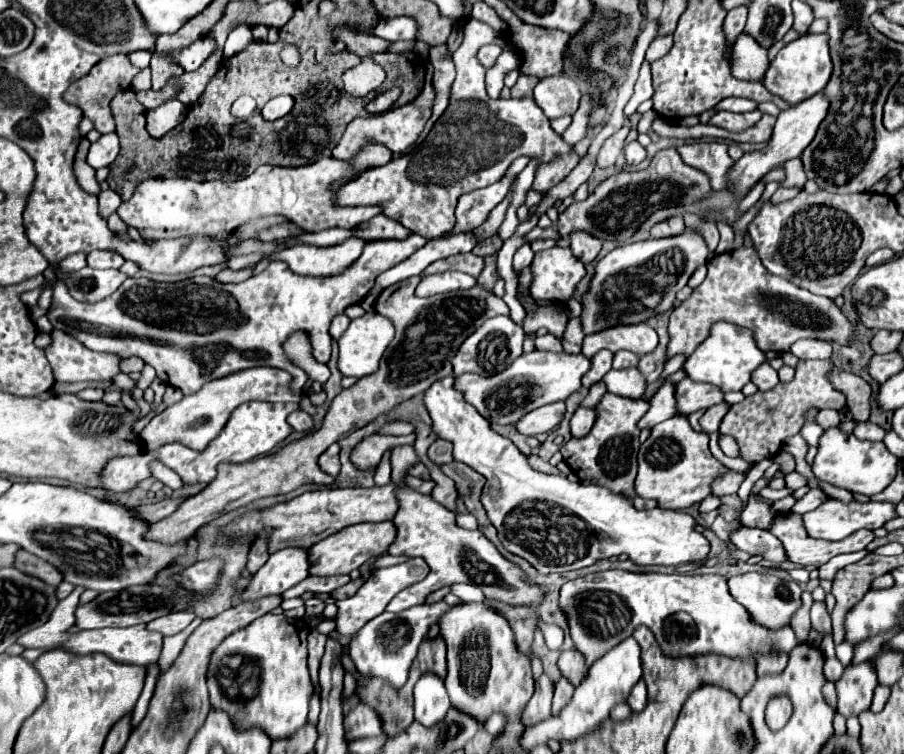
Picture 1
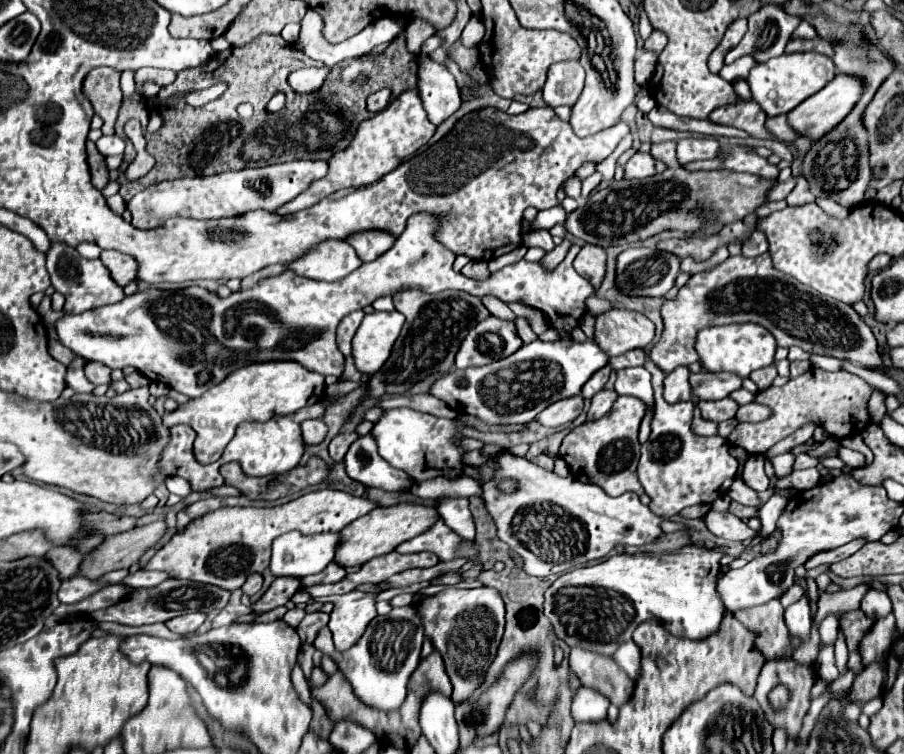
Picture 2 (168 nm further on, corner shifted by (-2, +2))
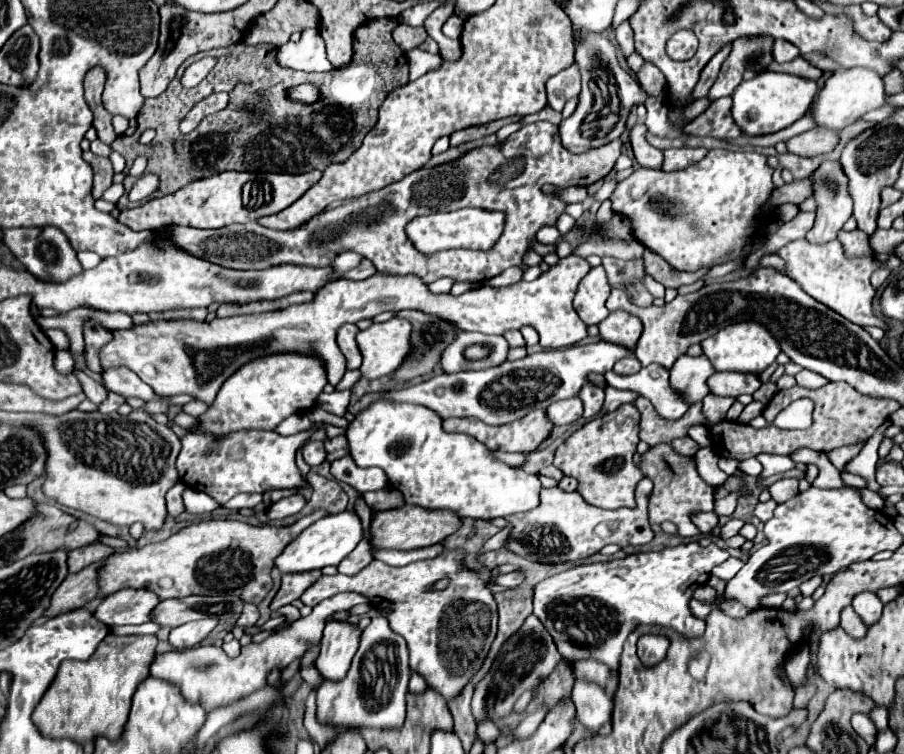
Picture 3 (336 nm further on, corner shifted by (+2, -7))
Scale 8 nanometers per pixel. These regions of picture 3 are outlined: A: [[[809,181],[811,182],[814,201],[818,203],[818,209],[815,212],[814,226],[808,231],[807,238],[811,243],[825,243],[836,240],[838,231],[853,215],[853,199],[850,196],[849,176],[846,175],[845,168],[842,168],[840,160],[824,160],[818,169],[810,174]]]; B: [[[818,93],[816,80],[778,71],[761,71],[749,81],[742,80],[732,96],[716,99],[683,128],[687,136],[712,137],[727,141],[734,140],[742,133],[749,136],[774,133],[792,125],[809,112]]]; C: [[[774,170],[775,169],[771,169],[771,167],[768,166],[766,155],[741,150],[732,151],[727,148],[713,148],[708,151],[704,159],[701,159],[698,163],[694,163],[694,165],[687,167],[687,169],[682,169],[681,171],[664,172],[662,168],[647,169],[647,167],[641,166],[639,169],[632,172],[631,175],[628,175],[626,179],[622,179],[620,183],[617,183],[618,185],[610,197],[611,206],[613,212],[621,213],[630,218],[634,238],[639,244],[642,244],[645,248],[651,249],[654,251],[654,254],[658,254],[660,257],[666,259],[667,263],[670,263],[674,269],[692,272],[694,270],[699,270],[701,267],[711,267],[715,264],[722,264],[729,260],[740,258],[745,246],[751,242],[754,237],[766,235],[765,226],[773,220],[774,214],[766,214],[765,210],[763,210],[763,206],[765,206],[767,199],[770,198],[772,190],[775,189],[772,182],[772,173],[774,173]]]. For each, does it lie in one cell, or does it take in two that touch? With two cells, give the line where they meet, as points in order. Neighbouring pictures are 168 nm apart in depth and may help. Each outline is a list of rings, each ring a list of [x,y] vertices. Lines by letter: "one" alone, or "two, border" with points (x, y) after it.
A: one
B: two, border (731, 96), (731, 117), (743, 132)
C: one

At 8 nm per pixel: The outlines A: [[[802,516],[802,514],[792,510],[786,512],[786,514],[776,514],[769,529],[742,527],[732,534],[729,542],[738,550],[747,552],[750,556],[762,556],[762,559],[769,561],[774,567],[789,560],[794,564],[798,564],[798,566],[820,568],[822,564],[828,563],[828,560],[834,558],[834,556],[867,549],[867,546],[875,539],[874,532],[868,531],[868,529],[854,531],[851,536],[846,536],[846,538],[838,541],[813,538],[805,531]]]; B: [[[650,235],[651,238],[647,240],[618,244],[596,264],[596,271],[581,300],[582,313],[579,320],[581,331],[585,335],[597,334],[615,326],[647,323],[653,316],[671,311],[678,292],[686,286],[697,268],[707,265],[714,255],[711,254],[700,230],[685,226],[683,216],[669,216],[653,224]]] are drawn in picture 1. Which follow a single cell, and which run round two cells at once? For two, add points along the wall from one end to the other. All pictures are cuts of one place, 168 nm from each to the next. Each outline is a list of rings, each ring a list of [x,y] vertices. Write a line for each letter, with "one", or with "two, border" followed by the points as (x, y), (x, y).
A: two, border (769, 529), (782, 544), (784, 554), (788, 559)
B: two, border (685, 226), (678, 234), (658, 238), (651, 237)

